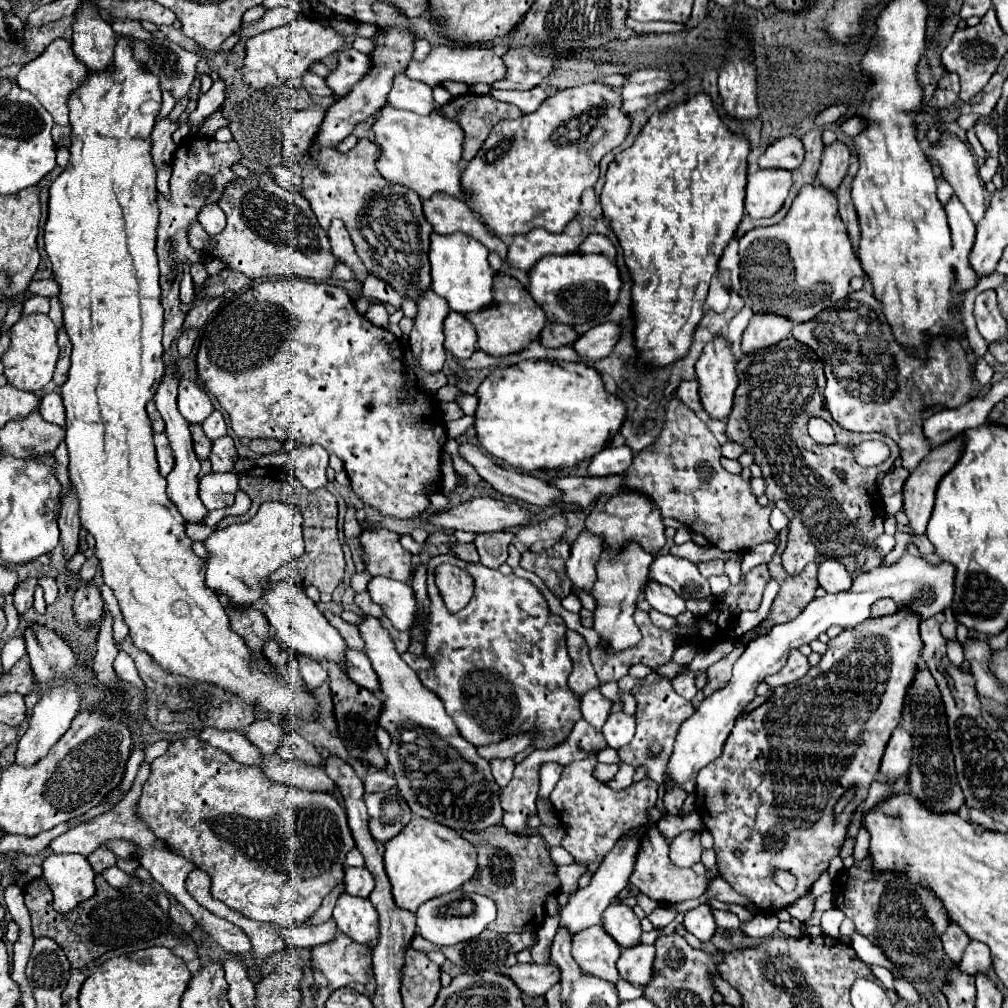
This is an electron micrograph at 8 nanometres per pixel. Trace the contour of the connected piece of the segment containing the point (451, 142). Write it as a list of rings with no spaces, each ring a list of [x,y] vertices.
[[[386,104],[376,114],[372,132],[380,148],[376,168],[382,176],[386,176],[386,180],[404,184],[406,188],[416,190],[422,198],[430,198],[434,192],[446,192],[450,196],[464,198],[458,168],[458,160],[462,158],[464,132],[456,120],[440,114],[438,104],[434,104],[428,116],[396,110]]]

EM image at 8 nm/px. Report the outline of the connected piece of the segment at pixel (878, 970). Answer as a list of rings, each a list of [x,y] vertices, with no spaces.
[[[870,965],[870,969],[884,987],[894,990],[894,979],[889,970],[878,965]]]

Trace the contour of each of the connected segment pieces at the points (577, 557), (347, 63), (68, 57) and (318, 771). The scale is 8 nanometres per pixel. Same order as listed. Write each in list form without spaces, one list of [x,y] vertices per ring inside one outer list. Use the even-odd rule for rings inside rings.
[[[584,530],[572,544],[572,554],[566,562],[566,574],[574,588],[590,592],[596,582],[596,562],[600,560],[600,540],[588,536]]]
[[[344,48],[340,52],[338,68],[326,78],[326,84],[336,96],[348,96],[352,86],[358,84],[372,68],[374,60],[368,54],[362,54],[354,48]]]
[[[54,40],[36,60],[32,60],[28,66],[22,66],[22,70],[18,72],[18,86],[28,90],[30,94],[34,94],[40,104],[52,114],[54,122],[60,124],[60,126],[68,126],[70,120],[68,120],[68,96],[80,88],[88,78],[88,70],[84,68],[84,64],[78,64],[74,52],[72,52],[72,44],[68,40]]]
[[[264,756],[264,774],[282,784],[290,784],[300,790],[310,790],[310,792],[330,792],[334,794],[336,786],[324,772],[324,768],[316,766],[306,766],[300,762],[286,762],[280,756]]]

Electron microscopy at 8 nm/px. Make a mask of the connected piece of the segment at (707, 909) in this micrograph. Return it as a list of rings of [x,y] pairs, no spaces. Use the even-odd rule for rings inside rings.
[[[700,904],[694,910],[688,910],[684,914],[684,926],[690,934],[694,934],[698,940],[708,942],[716,934],[716,918],[714,908],[708,904]]]

